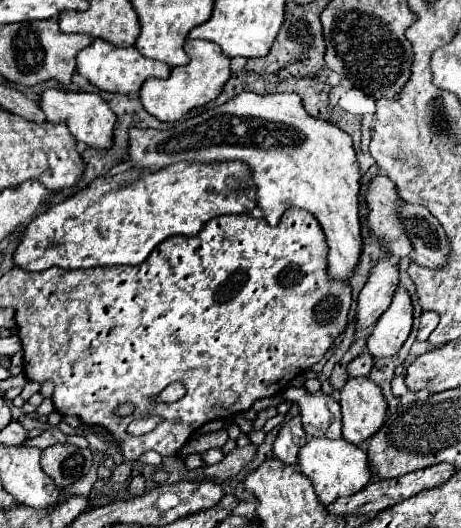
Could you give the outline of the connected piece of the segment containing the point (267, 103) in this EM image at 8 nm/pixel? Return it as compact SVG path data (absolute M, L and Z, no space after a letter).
M250 91L240 93L228 103L206 111L198 117L180 121L174 129L154 131L154 129L130 129L130 149L126 161L142 169L160 169L178 161L244 161L250 165L256 187L258 187L258 207L270 225L278 225L284 211L290 207L304 209L312 213L328 241L328 271L334 281L348 281L352 269L358 265L362 255L362 233L360 233L360 179L362 171L356 161L356 151L352 147L352 137L338 125L316 119L308 115L302 101L294 93L274 93L256 95Z

